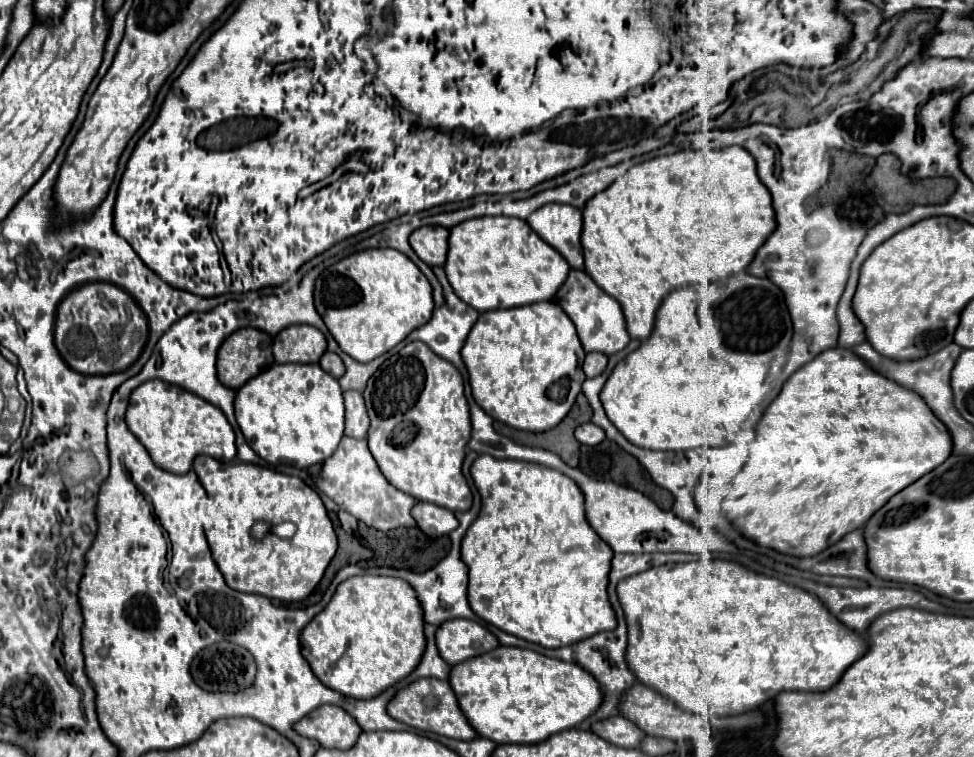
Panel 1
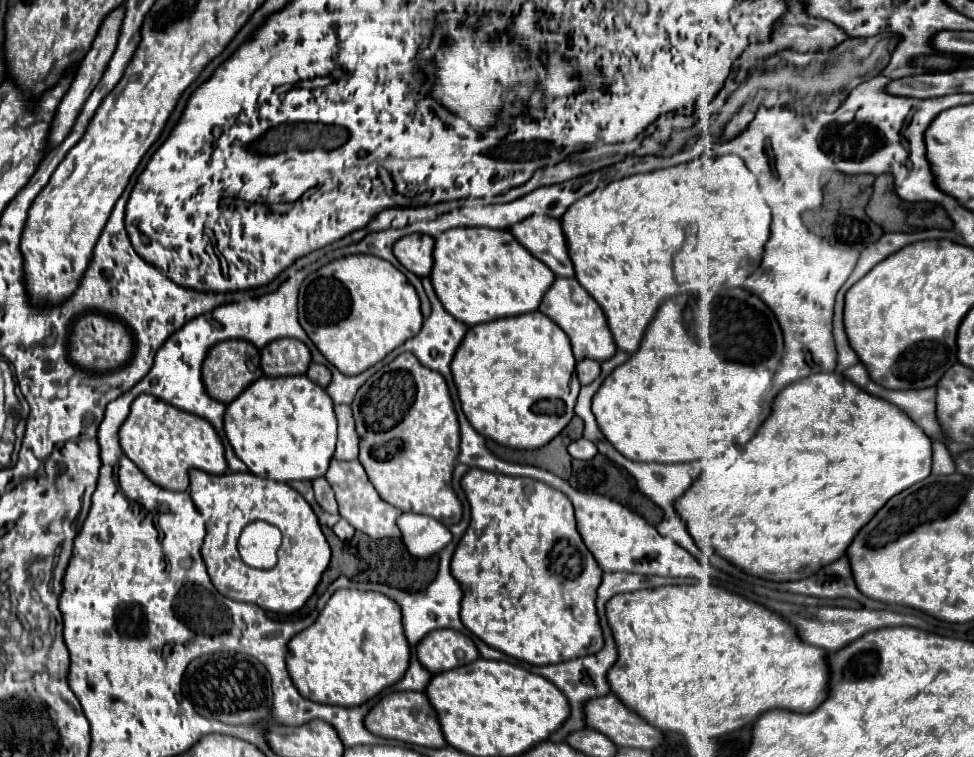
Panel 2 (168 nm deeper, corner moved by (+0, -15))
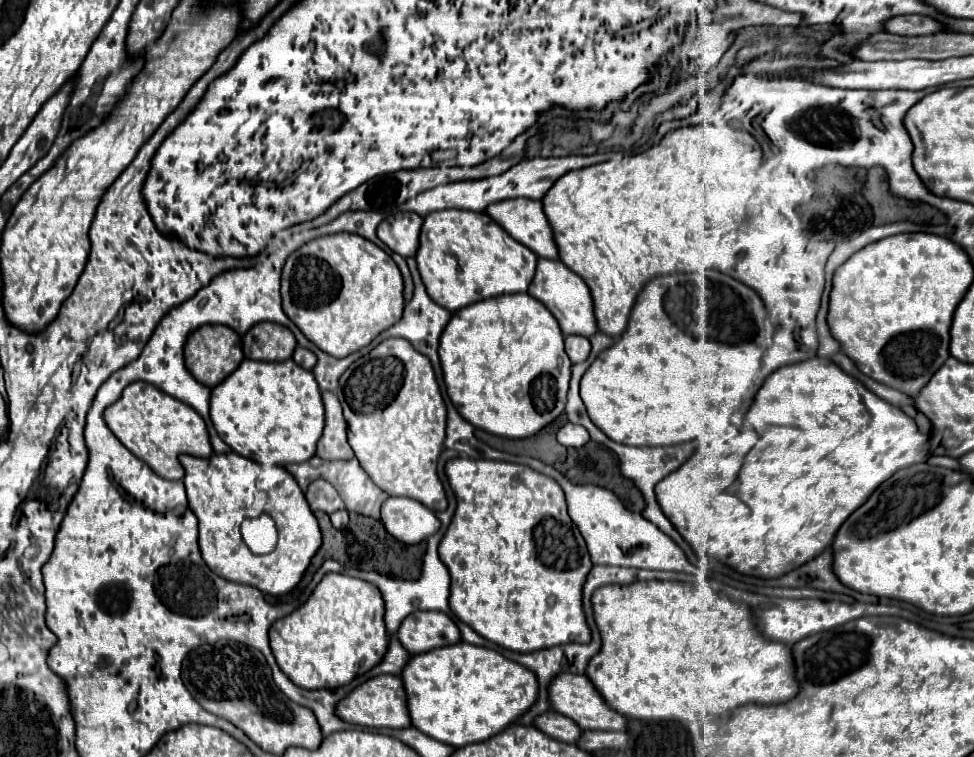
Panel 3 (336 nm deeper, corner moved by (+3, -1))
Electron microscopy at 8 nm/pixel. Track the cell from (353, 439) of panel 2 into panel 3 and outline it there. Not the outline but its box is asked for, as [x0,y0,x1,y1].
[316,392,354,460]

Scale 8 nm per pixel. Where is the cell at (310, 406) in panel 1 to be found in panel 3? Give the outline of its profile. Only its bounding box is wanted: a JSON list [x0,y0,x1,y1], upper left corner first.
[210,360,324,466]

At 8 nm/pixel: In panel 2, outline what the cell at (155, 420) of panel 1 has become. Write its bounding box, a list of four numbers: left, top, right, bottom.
[119,394,227,490]

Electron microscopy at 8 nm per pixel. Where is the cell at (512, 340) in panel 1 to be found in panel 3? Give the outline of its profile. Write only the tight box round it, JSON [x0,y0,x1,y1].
[438,294,572,438]

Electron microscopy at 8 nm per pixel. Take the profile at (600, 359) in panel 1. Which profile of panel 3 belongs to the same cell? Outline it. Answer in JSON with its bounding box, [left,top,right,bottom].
[564,334,590,364]

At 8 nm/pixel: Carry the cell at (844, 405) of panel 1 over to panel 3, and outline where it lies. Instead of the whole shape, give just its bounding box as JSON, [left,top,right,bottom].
[654,358,930,580]

